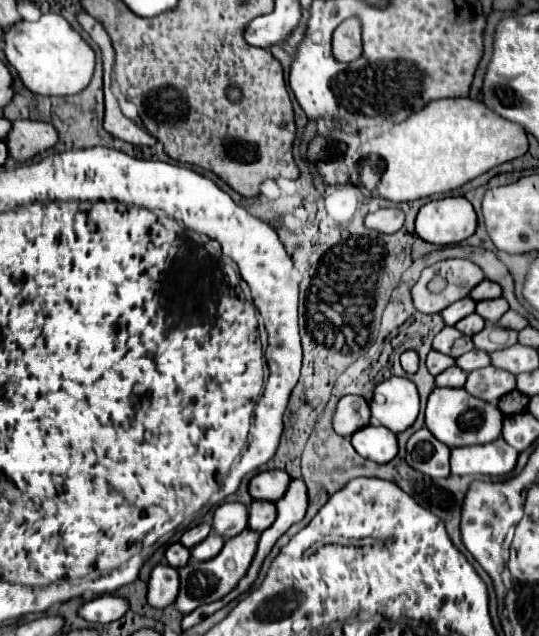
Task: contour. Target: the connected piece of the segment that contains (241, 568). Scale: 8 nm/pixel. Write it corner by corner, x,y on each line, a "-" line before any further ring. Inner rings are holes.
245,528
239,536
227,540
223,550
215,558
205,560
205,562
191,560
185,568
179,568
181,590
179,590
179,596
175,600
175,608
183,614
189,614
199,606
221,600
225,594
229,594
235,588
235,584
245,576
255,552
257,552
259,536
261,536
261,532
251,532
249,528

